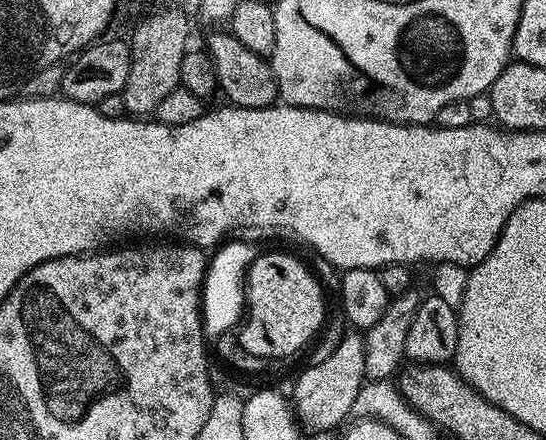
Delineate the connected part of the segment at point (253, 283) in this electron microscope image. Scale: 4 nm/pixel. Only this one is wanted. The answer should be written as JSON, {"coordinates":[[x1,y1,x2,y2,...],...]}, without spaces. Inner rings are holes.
{"coordinates":[[262,252,249,265,245,279,245,304,247,312,239,329,240,343,252,355,274,359,289,357,297,353,317,332,325,321,325,297,321,294,321,285,313,278,313,273,297,257,289,253]]}

